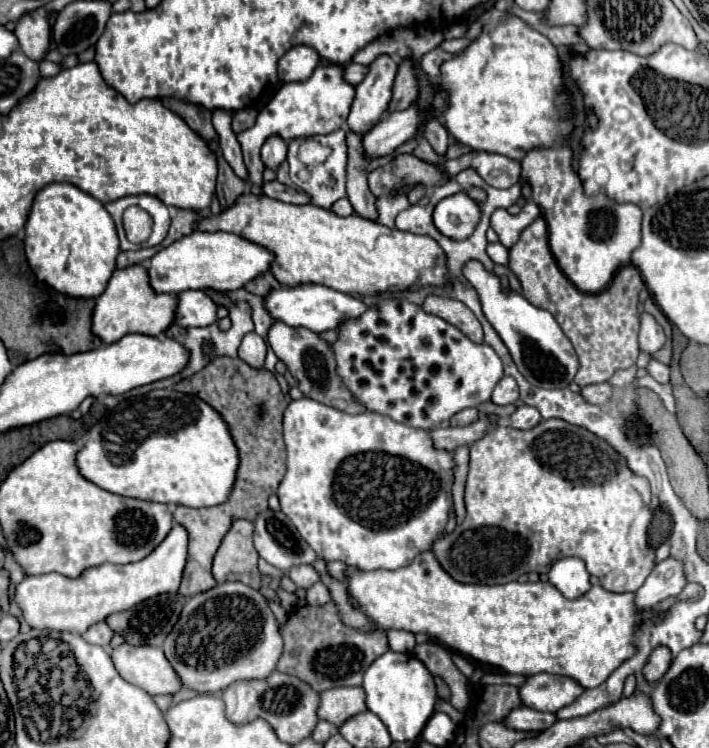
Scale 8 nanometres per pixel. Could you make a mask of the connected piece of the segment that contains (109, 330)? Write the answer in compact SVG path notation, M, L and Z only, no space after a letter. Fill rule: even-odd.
M141 263L129 265L127 269L115 269L107 289L97 297L93 311L93 335L97 335L103 343L115 343L129 333L157 337L175 321L175 297L177 295L171 293L155 293L147 277L147 267Z

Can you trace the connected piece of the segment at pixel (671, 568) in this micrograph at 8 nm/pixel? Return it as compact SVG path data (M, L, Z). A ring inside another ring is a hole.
M669 557L657 563L657 567L651 571L651 575L645 579L643 587L635 593L637 595L637 607L649 609L657 603L675 597L681 593L681 589L687 585L683 561Z

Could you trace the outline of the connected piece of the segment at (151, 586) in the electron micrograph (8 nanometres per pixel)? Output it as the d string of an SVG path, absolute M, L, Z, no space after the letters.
M175 523L167 537L141 561L115 565L105 563L101 567L87 569L79 579L63 577L61 573L29 575L17 587L17 603L23 609L25 621L35 629L85 633L93 623L105 621L107 615L125 611L149 597L161 593L177 593L181 573L187 559L187 529Z

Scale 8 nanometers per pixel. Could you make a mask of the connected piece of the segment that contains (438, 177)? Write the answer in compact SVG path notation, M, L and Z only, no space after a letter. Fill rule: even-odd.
M399 155L389 165L369 173L369 189L375 197L383 197L403 187L411 187L419 183L427 187L437 187L447 183L449 179L451 177L447 177L447 173L443 173L433 163L421 161L413 155Z

